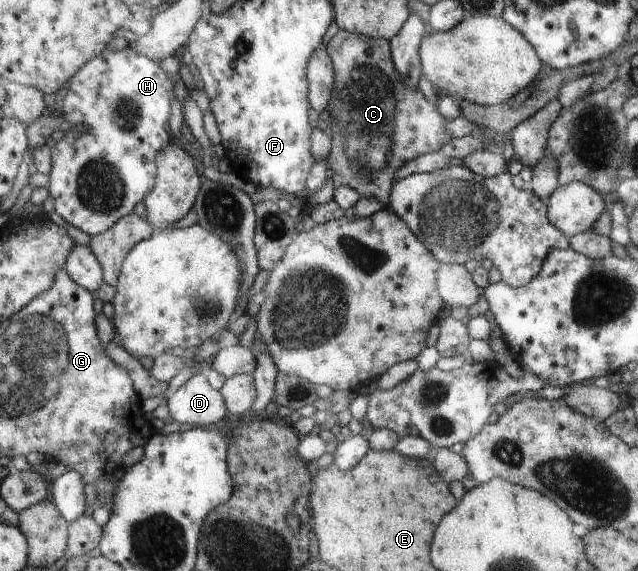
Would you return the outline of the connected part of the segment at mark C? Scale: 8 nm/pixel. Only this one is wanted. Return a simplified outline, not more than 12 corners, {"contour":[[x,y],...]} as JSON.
{"contour":[[340,29],[326,159],[388,208],[447,120],[387,40]]}

